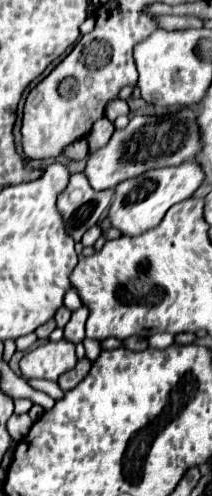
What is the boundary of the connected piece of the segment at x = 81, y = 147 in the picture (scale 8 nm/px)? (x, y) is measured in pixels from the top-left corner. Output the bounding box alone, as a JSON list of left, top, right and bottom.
[63,138,89,160]

